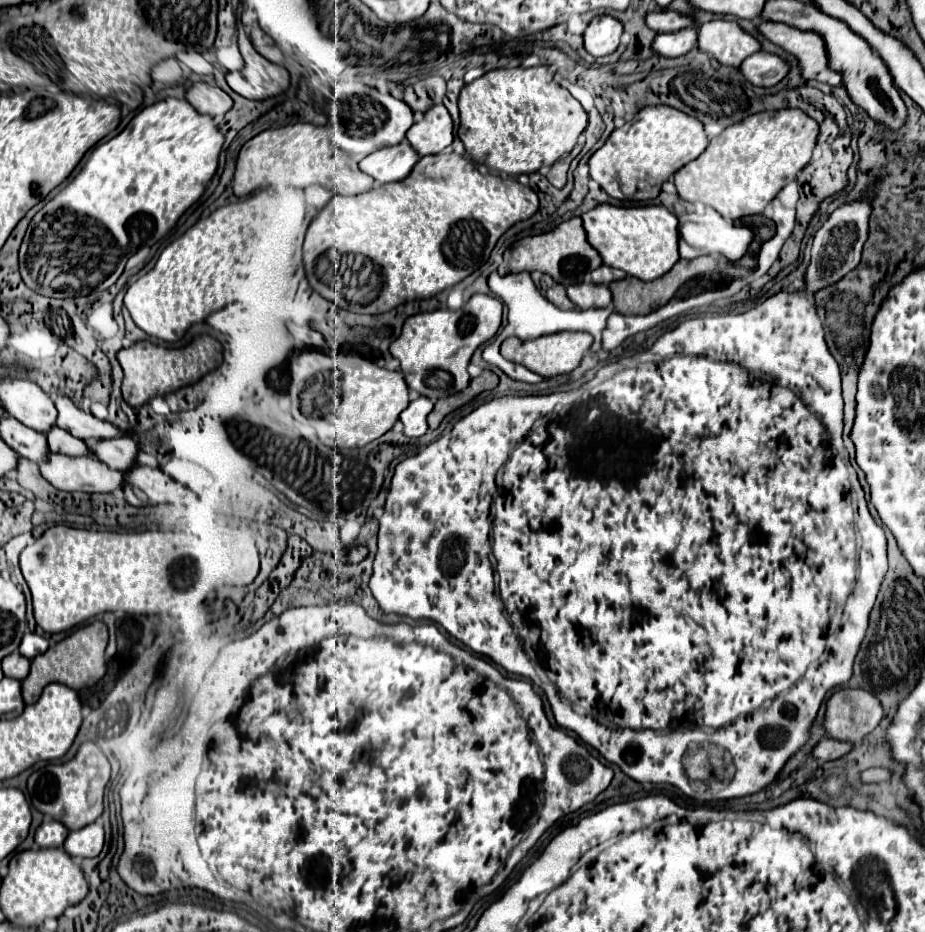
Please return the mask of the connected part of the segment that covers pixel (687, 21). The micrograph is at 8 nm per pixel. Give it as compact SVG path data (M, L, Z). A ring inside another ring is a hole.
M649 10L645 14L645 24L653 30L653 32L675 32L681 28L687 28L693 24L691 16L681 16L675 10Z

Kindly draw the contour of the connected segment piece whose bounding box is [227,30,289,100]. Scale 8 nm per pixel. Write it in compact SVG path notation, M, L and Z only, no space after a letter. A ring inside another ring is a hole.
M239 32L239 50L243 54L245 66L239 72L227 74L227 84L233 92L249 100L263 100L279 96L289 88L289 72L263 58L251 44L249 36ZM235 80L235 82L231 82Z

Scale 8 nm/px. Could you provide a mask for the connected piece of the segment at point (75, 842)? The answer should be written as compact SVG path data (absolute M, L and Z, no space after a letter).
M95 820L93 824L89 824L81 830L69 832L63 848L71 858L77 858L77 856L95 858L95 856L99 856L99 852L103 848L103 840L105 840L103 824L101 824L101 820Z

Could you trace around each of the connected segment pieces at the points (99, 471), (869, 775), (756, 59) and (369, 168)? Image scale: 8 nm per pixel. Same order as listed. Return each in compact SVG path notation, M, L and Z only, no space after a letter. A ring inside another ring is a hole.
M51 454L49 462L41 464L41 474L55 488L65 492L115 492L123 488L123 474L99 464L91 456L71 458L65 454Z
M869 768L861 774L863 782L887 782L891 778L891 770L887 768Z
M759 50L755 52L755 56L747 56L739 70L755 86L775 86L787 76L789 66L779 56Z
M403 140L397 146L379 148L371 152L359 162L359 168L365 174L373 176L379 184L387 184L409 176L409 172L419 162L419 158L421 156L413 150L413 146L407 140Z

